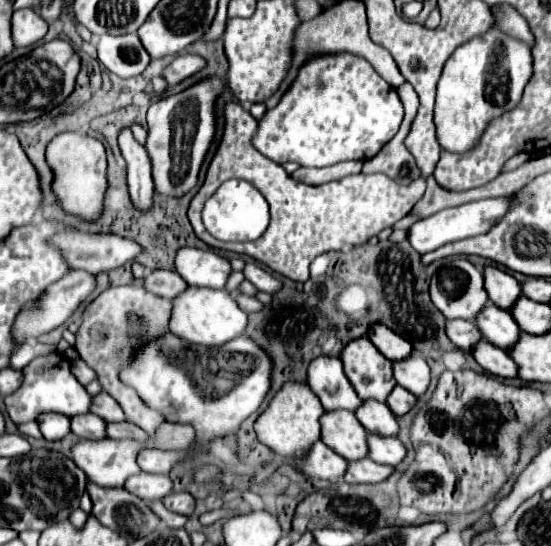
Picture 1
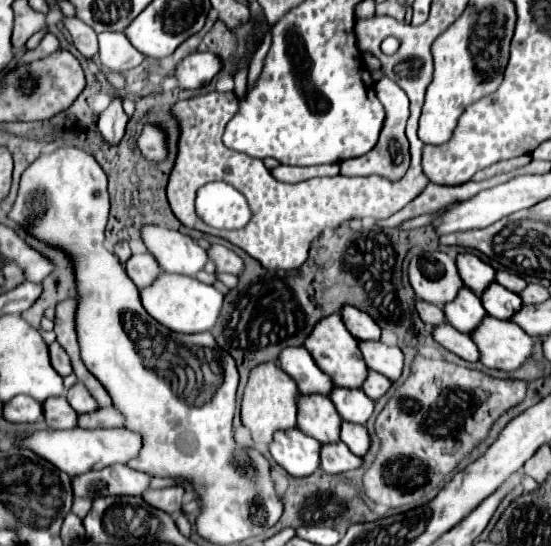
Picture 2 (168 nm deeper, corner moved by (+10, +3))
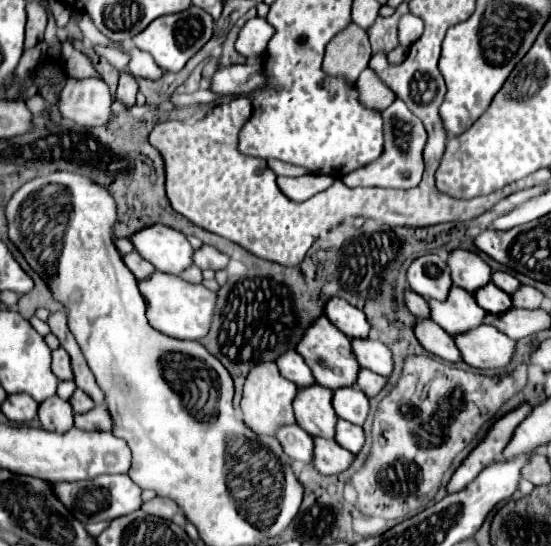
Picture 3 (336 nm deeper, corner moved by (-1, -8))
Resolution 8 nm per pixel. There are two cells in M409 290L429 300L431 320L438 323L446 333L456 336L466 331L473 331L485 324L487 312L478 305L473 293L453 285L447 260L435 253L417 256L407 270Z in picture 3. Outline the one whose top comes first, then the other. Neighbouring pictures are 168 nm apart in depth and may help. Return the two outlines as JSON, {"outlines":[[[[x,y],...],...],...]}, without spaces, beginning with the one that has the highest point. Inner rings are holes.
{"outlines":[[[[435,253],[417,256],[408,267],[407,278],[409,290],[427,300],[445,301],[453,287],[447,260]]],[[[453,285],[445,301],[429,300],[431,320],[446,333],[456,336],[485,324],[487,312],[478,305],[473,293]]]]}

